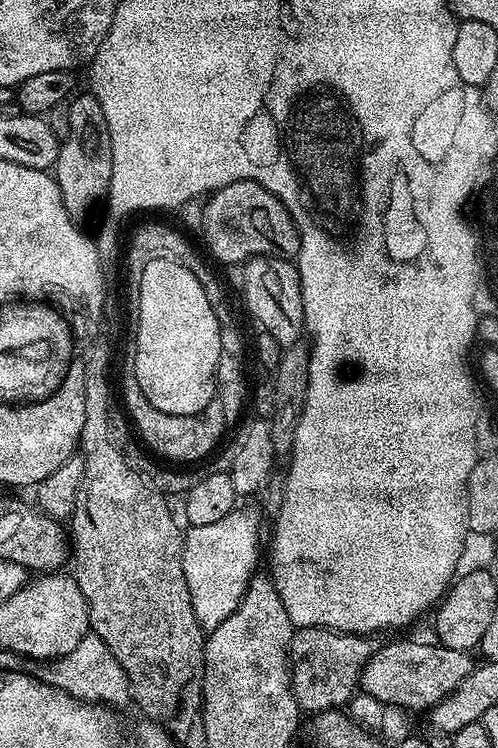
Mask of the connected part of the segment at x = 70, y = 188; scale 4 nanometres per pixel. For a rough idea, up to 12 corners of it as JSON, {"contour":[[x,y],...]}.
{"contour":[[96,96],[67,101],[54,175],[84,226],[105,203],[112,143]]}

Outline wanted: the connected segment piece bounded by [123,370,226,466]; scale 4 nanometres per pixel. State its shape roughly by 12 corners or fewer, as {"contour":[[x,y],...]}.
{"contour":[[125,371],[124,404],[135,435],[161,461],[192,466],[226,431],[222,402],[198,414],[158,410]]}

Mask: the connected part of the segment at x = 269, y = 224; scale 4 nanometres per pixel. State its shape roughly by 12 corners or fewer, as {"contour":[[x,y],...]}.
{"contour":[[256,180],[203,201],[213,261],[295,258],[290,210]]}

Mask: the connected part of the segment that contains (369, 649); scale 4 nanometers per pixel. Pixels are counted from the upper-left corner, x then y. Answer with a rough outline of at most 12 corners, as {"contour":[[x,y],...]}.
{"contour":[[296,628],[301,713],[340,710],[374,651],[368,636]]}

